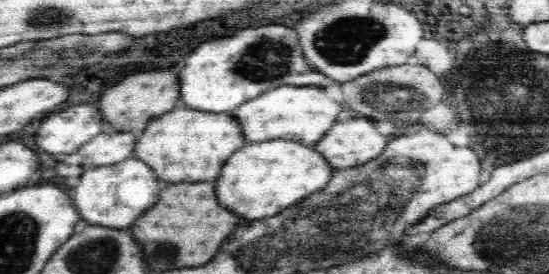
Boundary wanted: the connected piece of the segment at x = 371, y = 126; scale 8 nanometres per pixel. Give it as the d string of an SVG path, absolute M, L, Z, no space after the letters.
M356 117L337 121L313 147L333 169L347 169L380 156L388 140L379 133L373 119Z

